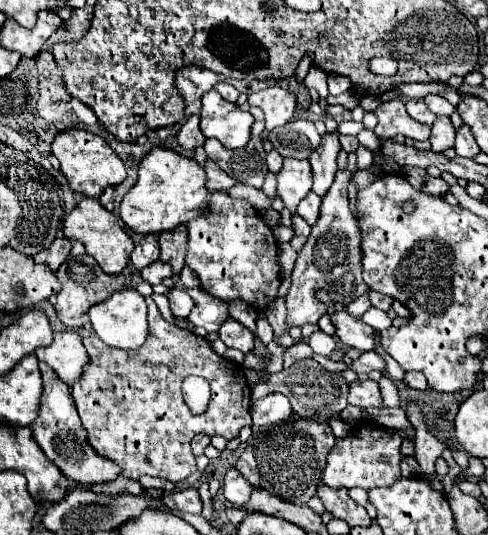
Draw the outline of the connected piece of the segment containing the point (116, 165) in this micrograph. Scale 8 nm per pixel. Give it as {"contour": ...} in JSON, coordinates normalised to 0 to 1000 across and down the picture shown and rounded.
{"contour":[[[135,241],[119,249],[107,264],[107,290],[123,301],[123,320],[139,335],[143,353],[176,368],[201,368],[217,350],[242,346],[258,335],[258,312],[230,275],[205,252],[172,241]]]}

